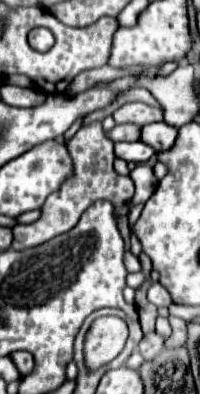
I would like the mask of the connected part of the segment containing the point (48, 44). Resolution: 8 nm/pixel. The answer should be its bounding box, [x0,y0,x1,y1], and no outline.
[28,28,54,52]

